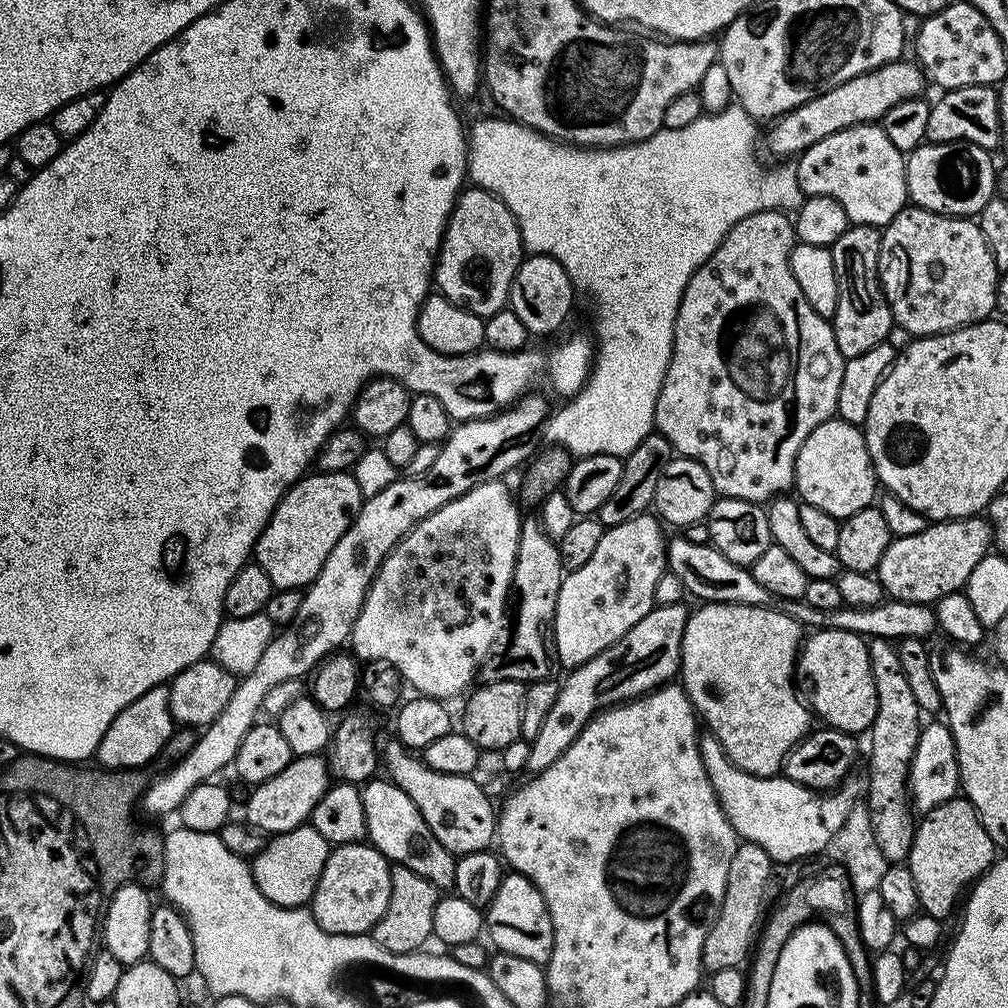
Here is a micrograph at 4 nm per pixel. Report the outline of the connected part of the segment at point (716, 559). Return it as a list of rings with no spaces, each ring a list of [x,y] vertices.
[[[683,534],[677,540],[669,539],[667,571],[678,574],[685,593],[689,597],[697,596],[697,601],[713,604],[745,604],[746,606],[768,606],[774,597],[766,586],[760,585],[754,578],[751,567],[730,562],[726,554],[722,554],[711,543],[699,544],[690,542]]]

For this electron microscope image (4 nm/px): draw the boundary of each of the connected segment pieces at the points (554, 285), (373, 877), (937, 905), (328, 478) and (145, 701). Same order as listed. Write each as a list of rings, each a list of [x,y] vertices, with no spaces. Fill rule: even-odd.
[[[529,255],[521,259],[514,274],[508,295],[510,311],[522,318],[522,326],[526,326],[533,337],[548,336],[567,322],[568,315],[572,312],[572,288],[574,289],[573,277],[552,256]]]
[[[368,842],[341,844],[329,851],[322,878],[318,878],[316,893],[310,901],[310,911],[318,926],[330,934],[362,936],[371,933],[382,914],[386,914],[391,889],[390,862],[377,848]]]
[[[968,799],[947,800],[942,806],[923,813],[916,825],[916,836],[912,839],[912,849],[908,851],[906,861],[910,874],[914,874],[922,912],[937,918],[950,915],[960,891],[962,896],[997,856],[996,845]]]
[[[317,471],[316,476],[312,475],[305,475],[289,488],[288,493],[278,502],[278,506],[269,518],[267,526],[262,530],[262,534],[256,539],[255,563],[260,564],[262,570],[266,570],[272,587],[276,590],[281,588],[307,589],[313,578],[322,570],[322,566],[326,566],[326,558],[330,558],[330,550],[334,550],[338,538],[342,538],[342,534],[346,534],[350,522],[354,522],[361,504],[366,499],[358,490],[358,482],[351,471]]]
[[[159,684],[151,688],[142,698],[138,698],[126,710],[122,710],[114,718],[114,722],[106,730],[100,745],[96,747],[95,759],[109,770],[140,770],[148,764],[164,748],[164,743],[172,736],[174,721],[170,706],[170,687]]]

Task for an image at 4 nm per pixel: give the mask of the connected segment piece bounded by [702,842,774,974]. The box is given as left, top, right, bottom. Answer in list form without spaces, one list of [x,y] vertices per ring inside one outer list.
[[[747,842],[737,843],[734,858],[730,858],[730,874],[726,878],[726,894],[714,922],[702,946],[702,962],[705,973],[718,970],[740,968],[749,959],[758,936],[758,929],[766,916],[763,900],[768,896],[768,887],[772,884],[774,862],[762,846]]]

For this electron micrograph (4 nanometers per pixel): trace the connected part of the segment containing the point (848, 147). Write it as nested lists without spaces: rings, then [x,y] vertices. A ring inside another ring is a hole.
[[[879,123],[855,124],[846,130],[838,130],[822,138],[822,142],[807,148],[795,165],[796,180],[805,197],[833,196],[842,206],[842,210],[846,210],[852,224],[883,226],[890,223],[909,203],[905,163],[905,153],[899,152],[894,142],[886,138],[884,129]]]

